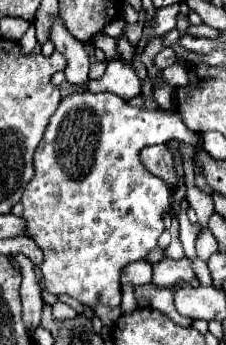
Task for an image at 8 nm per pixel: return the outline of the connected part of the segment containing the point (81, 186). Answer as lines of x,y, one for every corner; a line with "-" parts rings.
87,90
83,92
75,92
67,98
61,100
59,108
55,110
55,114
49,118
49,124
45,128
45,136
41,140
41,144
37,146
37,152
35,152
35,158
33,158
33,164
35,164
35,176
33,180
27,184
25,192
23,192
23,220
25,220
25,236
33,238
37,242
37,246
43,250
45,254
45,262
41,264
41,272
45,276
45,284
47,284
47,290
51,294
69,294
73,296
75,300
79,300
81,304
85,306
95,306
95,304
105,304
105,306
119,306
121,304
121,284
119,284
119,276
121,276
121,270
129,264
129,262
135,262
135,260
145,260
147,252
153,250
157,246
157,238
161,236
161,232
165,230
165,214
169,212
171,208
171,202
169,202
169,188
165,186
165,182
157,176
153,176
139,160
139,152
141,148
145,146
153,146
153,144
165,144
169,140
185,140
185,142
191,142
195,144
195,134
185,126
185,122
181,122
181,114
179,110
141,110
141,108
135,108
135,106
129,106
123,98
111,94
111,92
101,92
101,94
91,94

